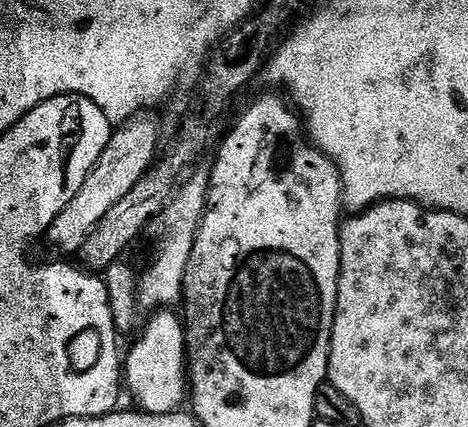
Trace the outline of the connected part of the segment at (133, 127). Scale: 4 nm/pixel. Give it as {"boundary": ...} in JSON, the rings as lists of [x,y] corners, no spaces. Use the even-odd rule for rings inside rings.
{"boundary":[[[134,117],[128,123],[122,123],[114,130],[107,141],[107,149],[103,149],[103,157],[80,180],[76,191],[70,194],[67,202],[62,206],[59,217],[51,221],[47,232],[47,240],[58,251],[58,256],[76,256],[87,245],[87,237],[95,233],[95,225],[103,221],[103,217],[116,203],[123,201],[135,185],[148,173],[158,158],[157,151],[157,123],[146,117]]]}

